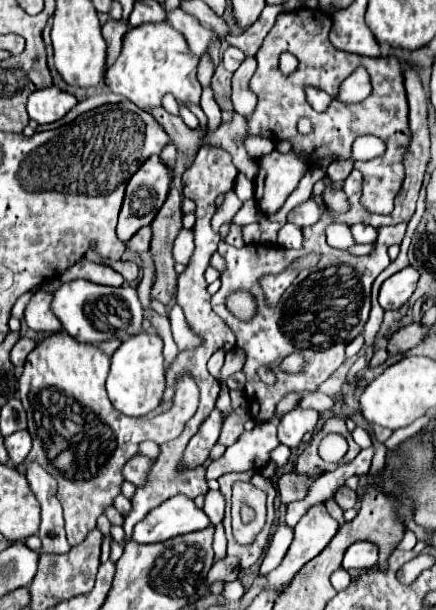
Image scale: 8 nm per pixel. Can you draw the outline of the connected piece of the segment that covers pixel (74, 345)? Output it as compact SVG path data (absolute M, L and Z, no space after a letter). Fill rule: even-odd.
M60 330L36 344L18 380L20 400L28 412L28 432L34 446L16 470L26 472L32 462L40 462L40 466L58 480L58 500L64 508L66 536L72 546L80 544L86 534L96 528L98 516L120 494L124 480L120 470L138 454L140 442L154 440L156 444L164 444L178 438L186 422L196 414L200 402L196 380L190 374L182 374L176 380L176 394L170 410L150 420L124 416L114 410L108 400L104 388L108 370L108 354L100 352L94 344L80 344Z

